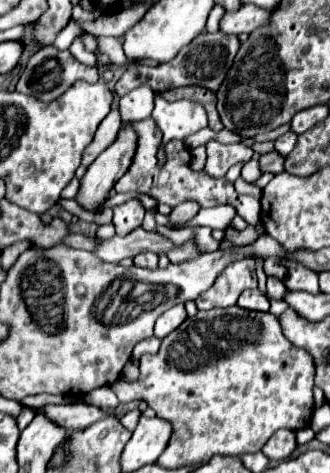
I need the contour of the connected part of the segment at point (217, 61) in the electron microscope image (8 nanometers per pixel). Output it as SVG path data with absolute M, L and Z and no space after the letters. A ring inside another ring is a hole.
M202 32L198 38L194 38L190 44L186 44L186 48L180 48L180 52L170 62L164 62L156 68L146 66L146 64L128 62L123 54L122 41L119 38L100 36L98 37L98 47L110 56L112 64L124 68L122 78L116 82L116 94L124 96L124 94L128 94L130 90L134 90L142 84L148 84L150 88L160 90L160 92L164 92L168 88L180 88L180 86L204 86L204 88L216 92L218 86L222 84L228 68L232 66L232 60L234 60L234 56L240 48L240 42L238 42L236 36L228 36L228 34L222 34L222 32L214 32L214 34Z

